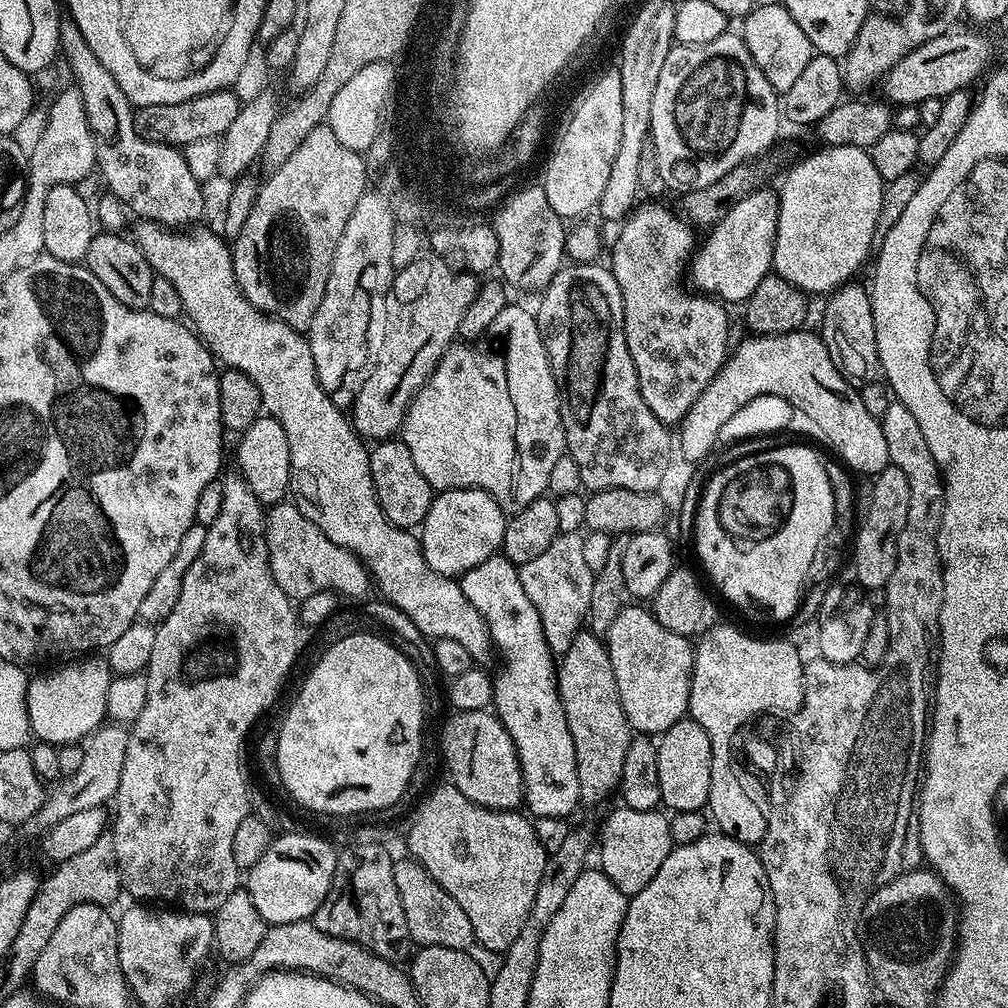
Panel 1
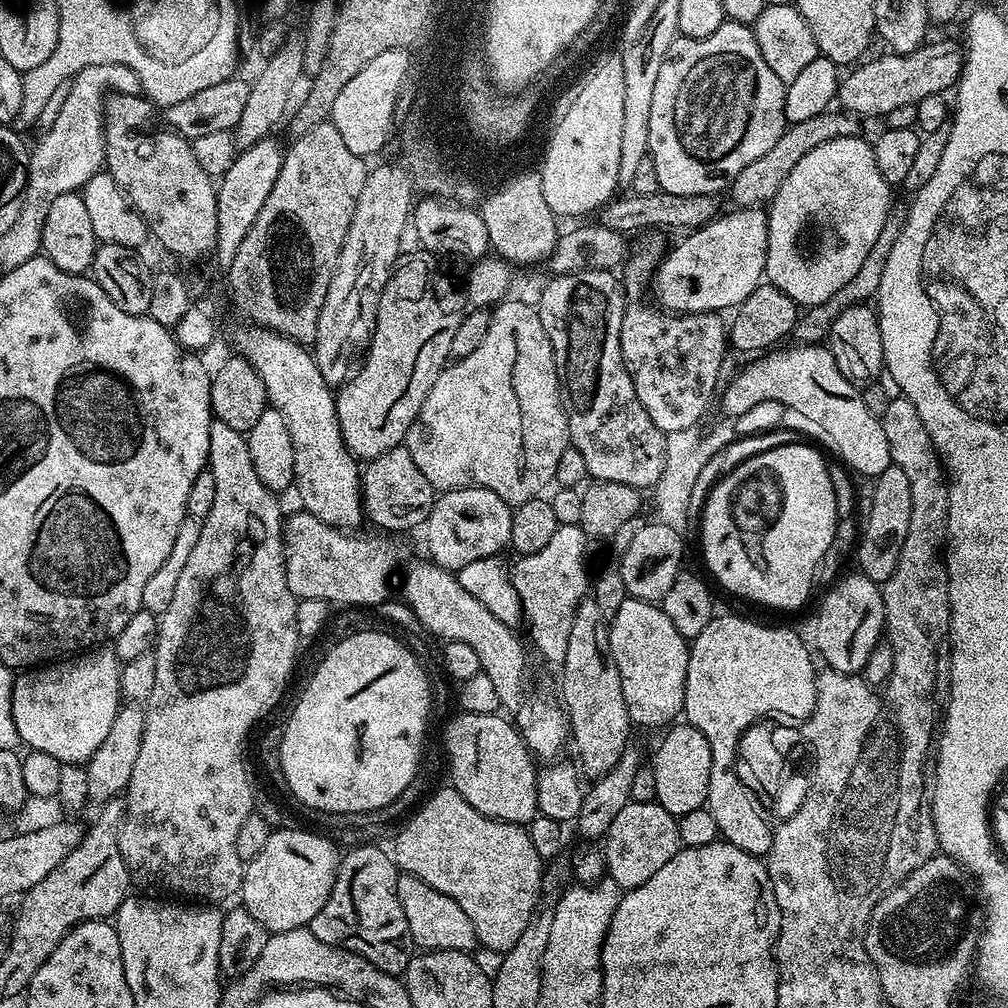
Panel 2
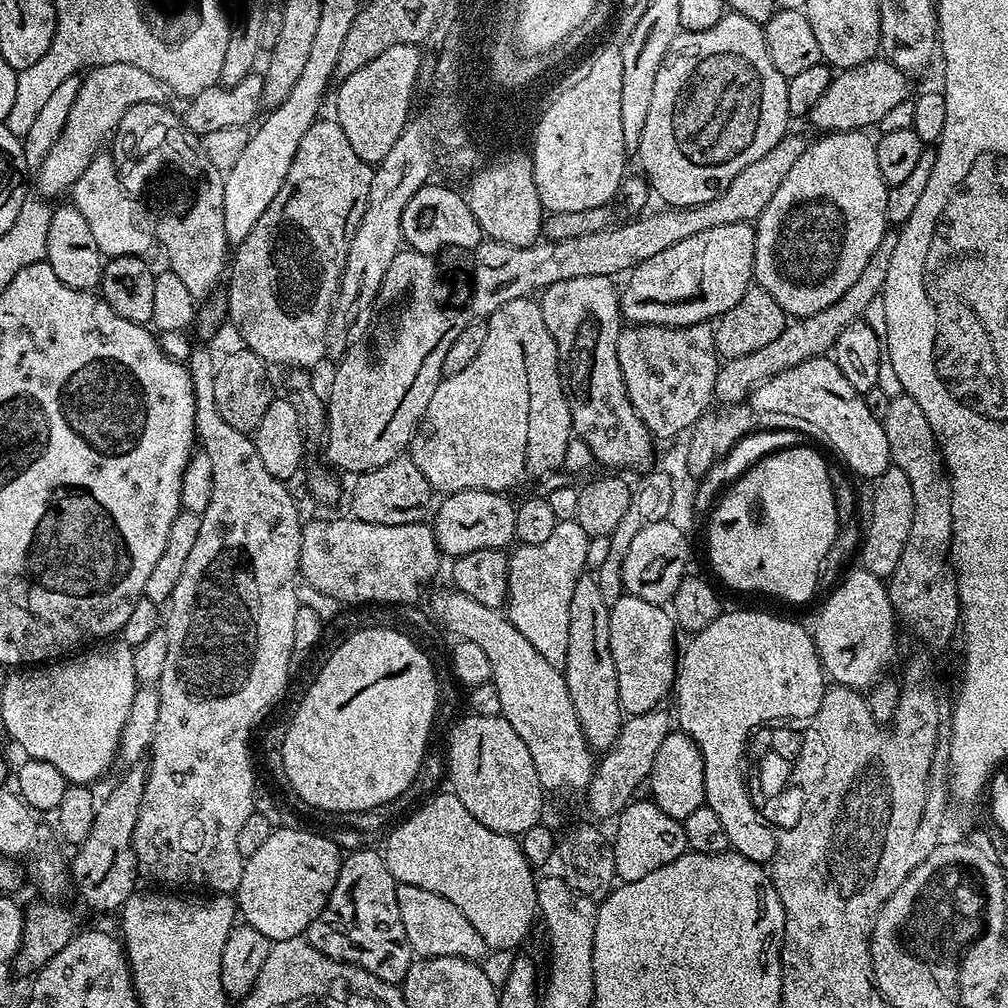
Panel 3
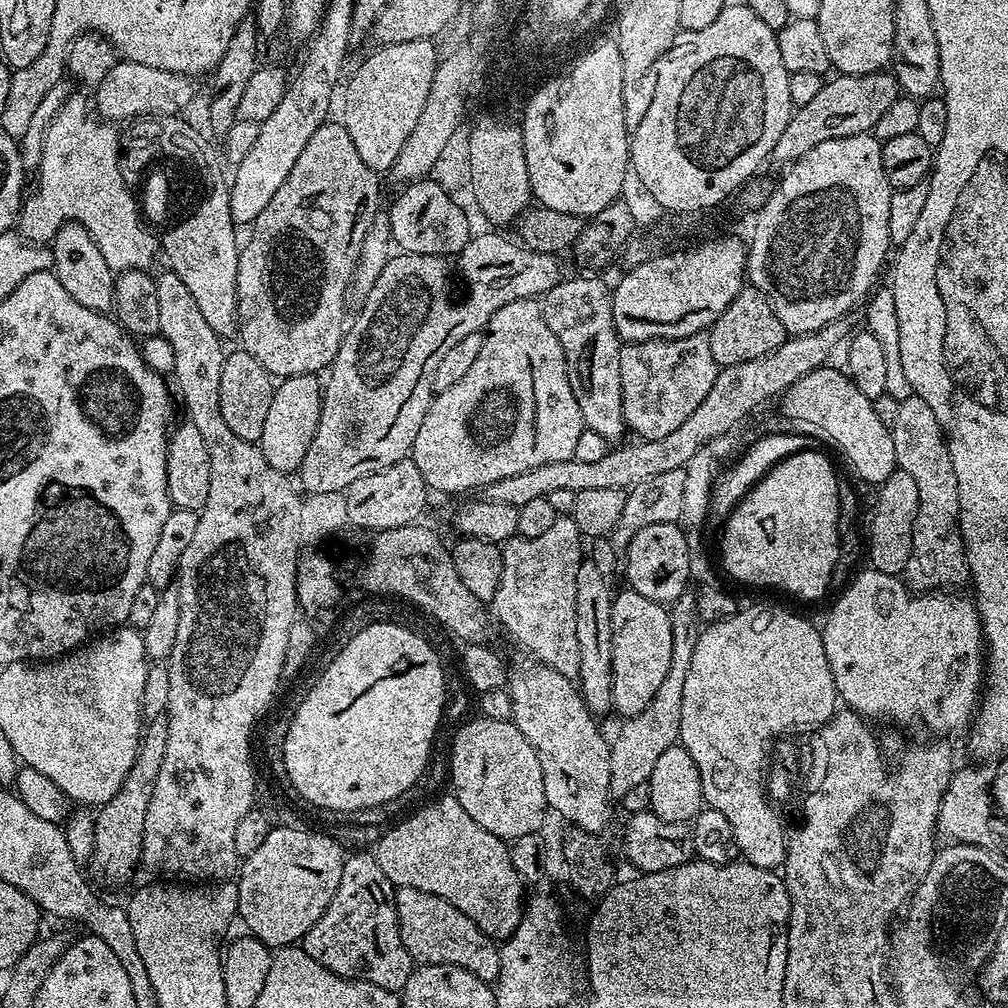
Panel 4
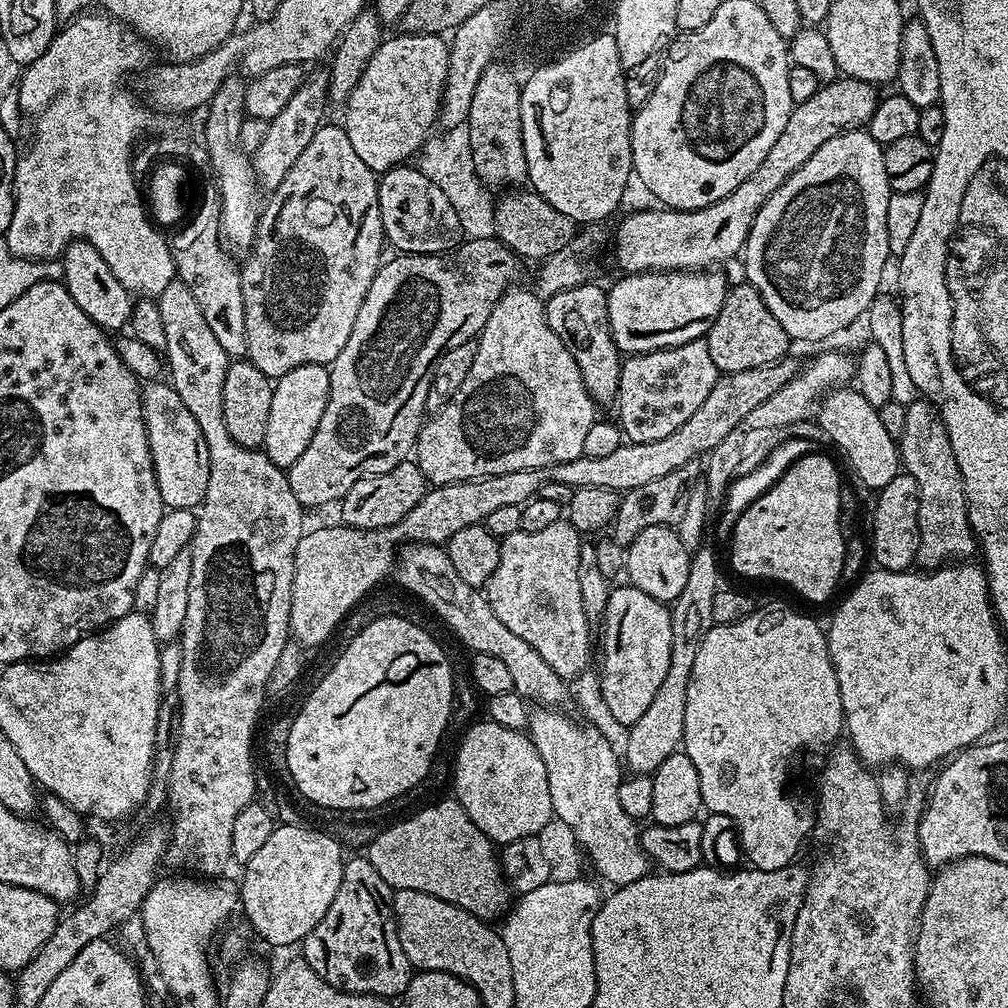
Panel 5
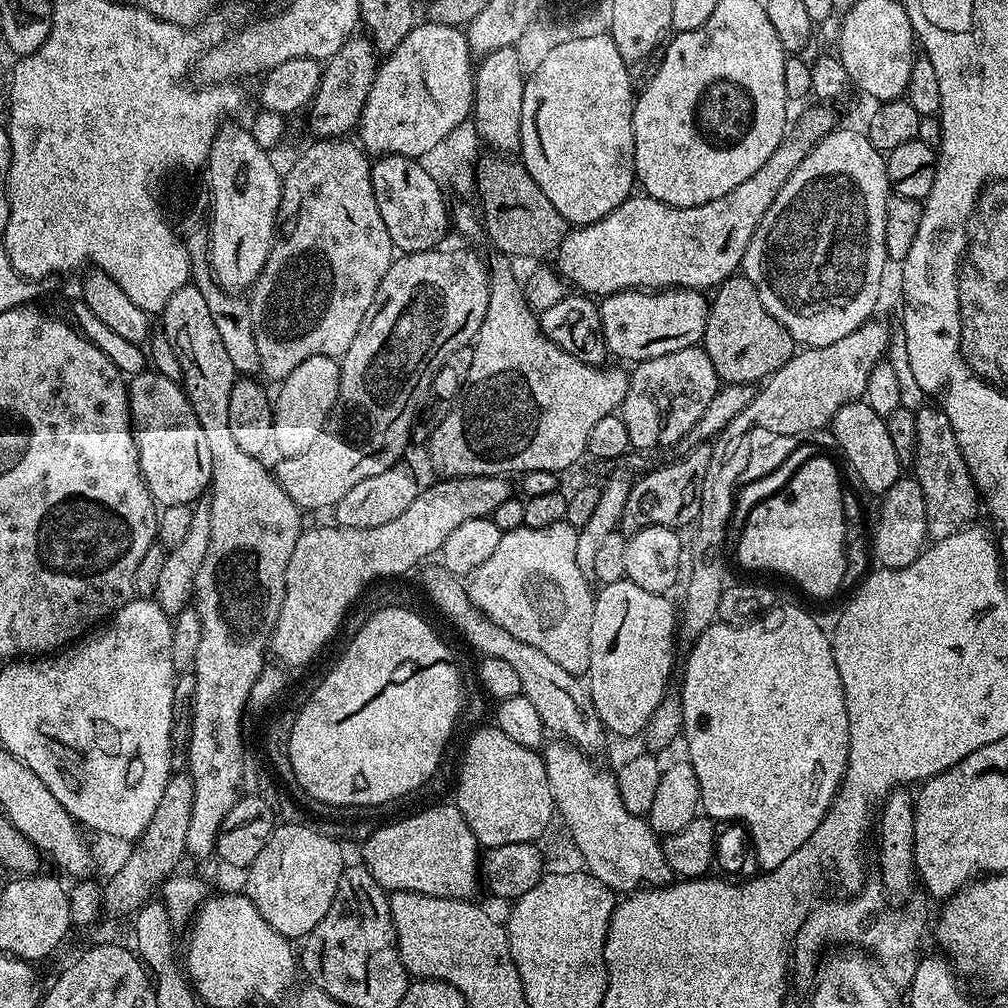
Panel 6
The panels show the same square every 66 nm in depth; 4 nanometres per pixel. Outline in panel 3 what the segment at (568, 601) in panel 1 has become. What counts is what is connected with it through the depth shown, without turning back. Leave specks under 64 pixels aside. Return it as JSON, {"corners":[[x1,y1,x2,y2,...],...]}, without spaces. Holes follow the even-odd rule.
{"corners":[[561,520,554,526,554,534,546,538,546,542,537,544,520,544,511,549,508,557,508,598,506,601,506,615,518,631,550,662,550,666,563,669,564,664,560,660,560,612,554,612,554,606,562,606,562,584,574,584,578,578,586,572,586,546,590,537,582,526,574,520]]}

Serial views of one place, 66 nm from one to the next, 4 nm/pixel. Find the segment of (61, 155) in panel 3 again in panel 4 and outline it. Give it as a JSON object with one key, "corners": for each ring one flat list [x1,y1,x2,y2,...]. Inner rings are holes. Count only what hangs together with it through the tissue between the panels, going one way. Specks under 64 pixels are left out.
{"corners":[[121,59,113,63,111,70,95,85,94,112,105,122,128,122,142,116,179,116,185,111,183,108,191,106,196,96,196,84,197,81,191,76]]}

